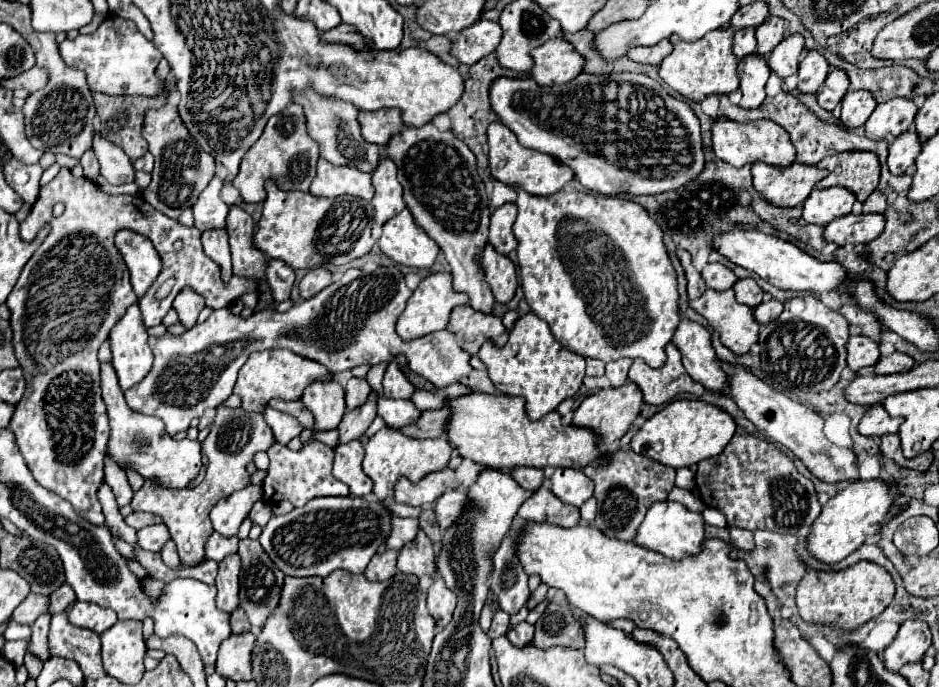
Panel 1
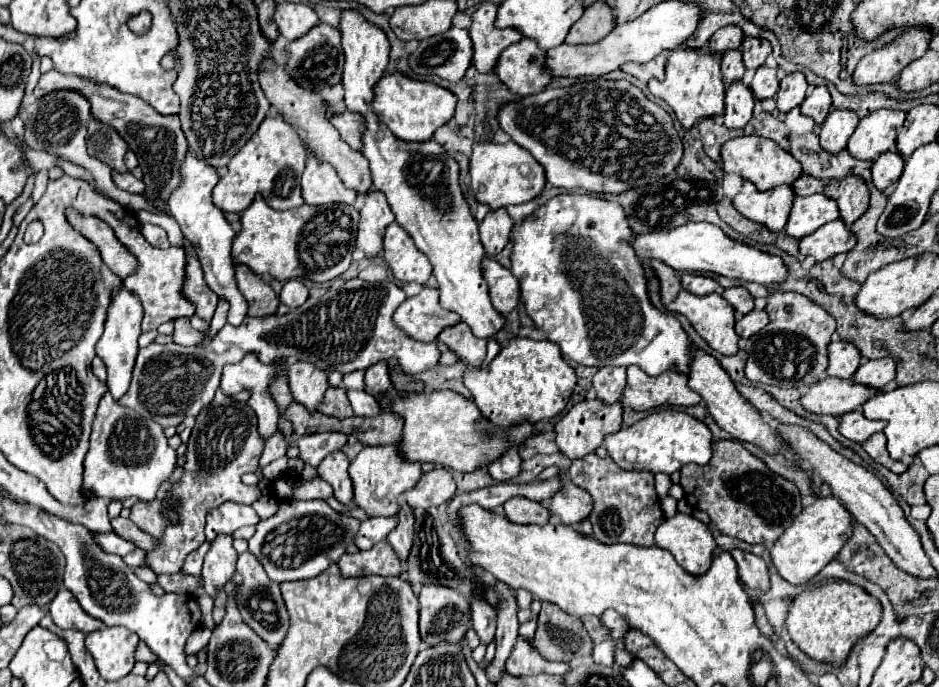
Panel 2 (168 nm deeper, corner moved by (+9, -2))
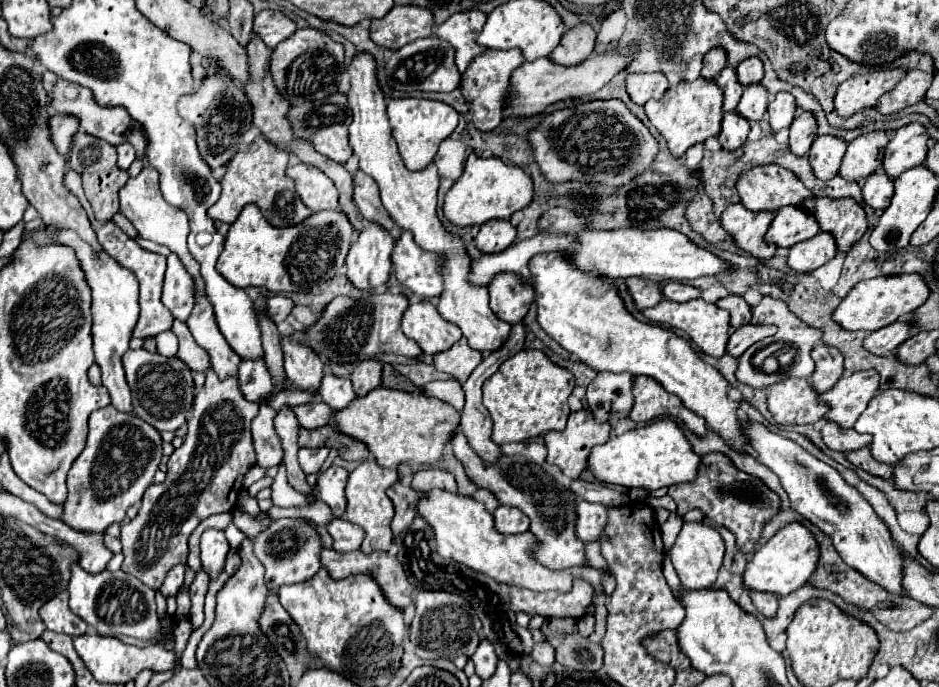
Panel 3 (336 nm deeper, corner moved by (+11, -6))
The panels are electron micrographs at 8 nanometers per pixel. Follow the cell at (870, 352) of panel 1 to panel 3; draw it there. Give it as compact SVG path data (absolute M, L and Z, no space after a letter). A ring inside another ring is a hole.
M816 344L812 358L816 362L816 370L810 376L810 384L816 392L826 392L838 382L838 376L842 376L842 354L826 344Z

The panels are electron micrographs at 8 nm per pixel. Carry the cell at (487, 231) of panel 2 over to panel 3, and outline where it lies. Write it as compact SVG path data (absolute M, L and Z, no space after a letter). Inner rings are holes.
M490 220L480 226L478 236L474 238L476 248L482 254L494 254L506 250L516 240L516 228L508 220Z

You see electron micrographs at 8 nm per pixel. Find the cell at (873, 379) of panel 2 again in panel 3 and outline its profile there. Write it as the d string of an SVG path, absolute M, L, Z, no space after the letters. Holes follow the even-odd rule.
M874 372L844 374L834 388L820 394L820 402L828 406L826 420L836 422L840 428L852 428L856 418L866 410L870 398L878 392L878 376Z

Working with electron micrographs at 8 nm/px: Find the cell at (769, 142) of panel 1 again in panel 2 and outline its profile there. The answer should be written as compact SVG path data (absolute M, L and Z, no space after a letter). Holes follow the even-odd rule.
M740 136L728 140L720 148L720 166L726 174L740 174L746 180L752 180L758 190L768 190L780 184L792 184L796 176L800 176L802 168L796 158L792 158L790 152L780 148L774 140L762 138L762 136Z

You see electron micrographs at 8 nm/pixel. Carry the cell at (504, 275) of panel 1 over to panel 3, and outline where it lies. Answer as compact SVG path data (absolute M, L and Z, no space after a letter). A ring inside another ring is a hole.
M510 274L496 276L494 284L490 284L488 290L492 312L508 324L522 322L530 304L534 302L534 288L522 284L522 280Z

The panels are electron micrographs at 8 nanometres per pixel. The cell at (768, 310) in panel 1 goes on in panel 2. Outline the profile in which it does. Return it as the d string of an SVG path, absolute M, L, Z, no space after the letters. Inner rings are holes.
M752 310L748 314L744 314L738 322L736 322L736 332L742 338L750 338L752 334L756 334L760 328L764 328L768 324L768 314L764 310Z

